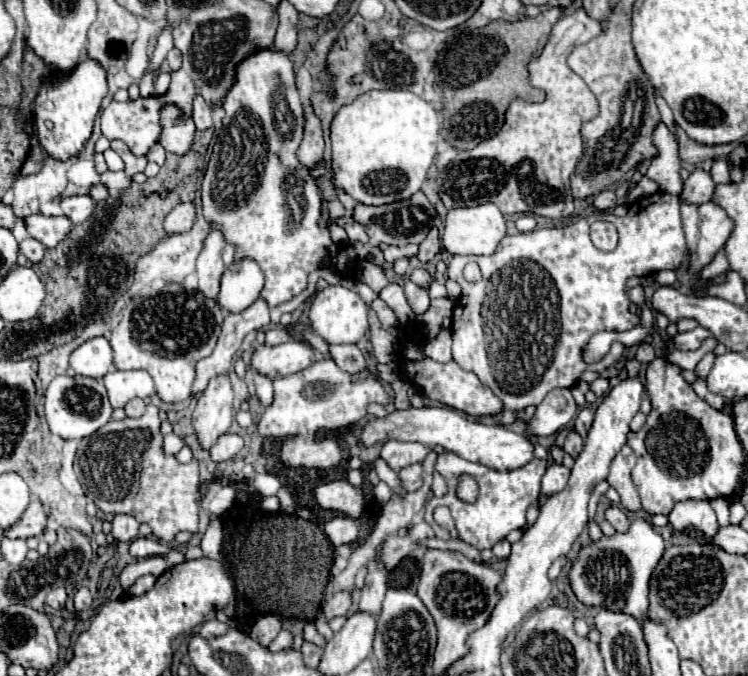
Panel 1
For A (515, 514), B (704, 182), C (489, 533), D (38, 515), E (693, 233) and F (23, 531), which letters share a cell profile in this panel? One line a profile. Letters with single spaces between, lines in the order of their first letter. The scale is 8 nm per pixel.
A C
B
D F
E

